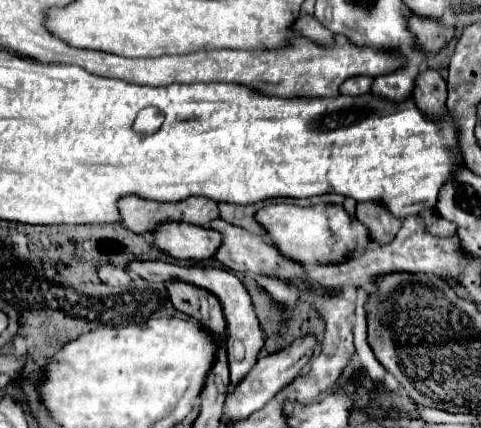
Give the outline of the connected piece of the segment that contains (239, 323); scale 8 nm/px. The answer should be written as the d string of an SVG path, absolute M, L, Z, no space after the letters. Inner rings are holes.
M135 260L129 264L129 270L137 272L141 278L145 280L155 280L155 282L173 282L173 280L179 280L179 282L187 282L187 284L193 284L197 288L203 288L207 292L211 292L213 296L217 296L221 308L223 308L223 314L225 314L225 320L227 320L227 346L229 346L229 370L231 370L231 384L237 384L237 380L241 380L241 376L245 376L253 364L257 362L257 356L263 348L263 332L259 328L259 320L255 316L255 310L253 310L253 302L245 290L245 286L241 284L241 280L225 270L225 268L217 268L217 266L183 266L183 264L175 264L175 262L161 262L161 260Z

